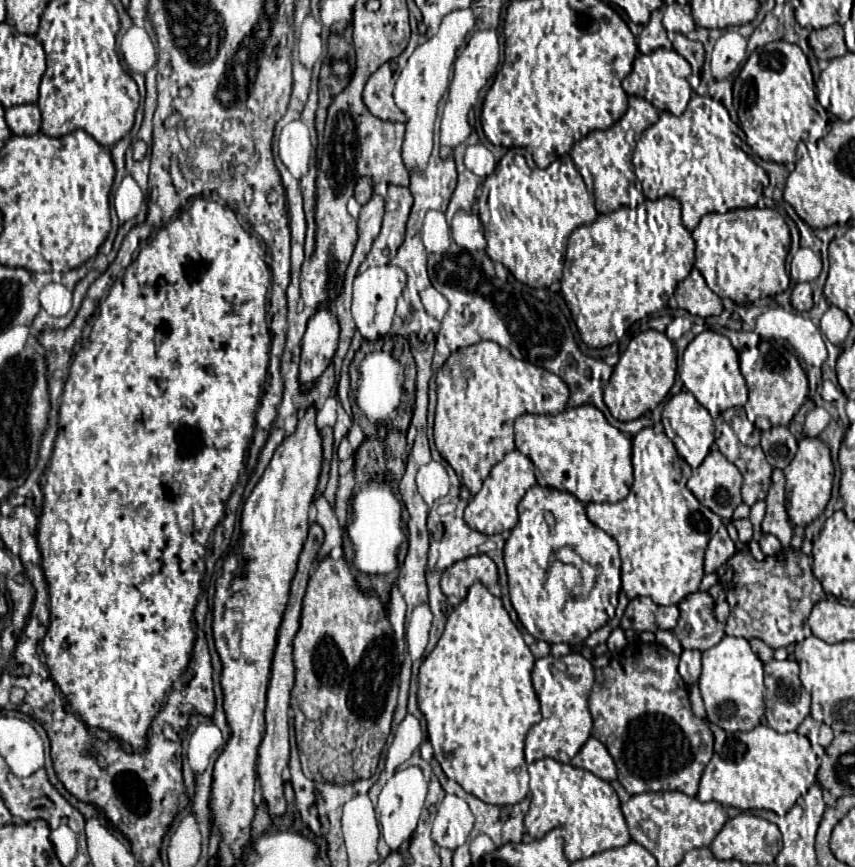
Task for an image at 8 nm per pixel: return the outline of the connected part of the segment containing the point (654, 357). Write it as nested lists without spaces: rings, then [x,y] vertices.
[[[645,330],[635,336],[627,350],[621,354],[617,366],[613,368],[611,380],[603,390],[603,400],[617,420],[635,420],[645,412],[653,410],[671,390],[677,372],[677,352],[673,342],[657,330]]]

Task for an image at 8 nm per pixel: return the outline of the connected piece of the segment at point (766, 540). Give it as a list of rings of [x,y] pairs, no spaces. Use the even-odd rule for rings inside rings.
[[[771,534],[761,536],[759,546],[761,546],[761,550],[763,550],[765,556],[775,556],[775,554],[781,552],[781,542],[779,542],[779,538],[777,538],[777,536],[771,536]]]

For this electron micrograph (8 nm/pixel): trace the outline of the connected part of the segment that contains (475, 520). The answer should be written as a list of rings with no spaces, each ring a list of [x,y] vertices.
[[[519,450],[509,452],[499,464],[493,466],[481,490],[467,504],[465,508],[467,526],[481,534],[501,534],[505,530],[511,530],[517,524],[517,504],[531,486],[535,486],[535,466]]]

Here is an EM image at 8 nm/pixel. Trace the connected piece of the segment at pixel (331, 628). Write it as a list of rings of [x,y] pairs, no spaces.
[[[345,558],[315,562],[303,598],[301,626],[293,638],[293,662],[295,686],[291,692],[291,708],[295,712],[297,746],[305,776],[333,784],[369,778],[377,768],[381,750],[391,732],[391,718],[399,692],[399,664],[393,628],[383,604],[375,594],[359,592]]]

